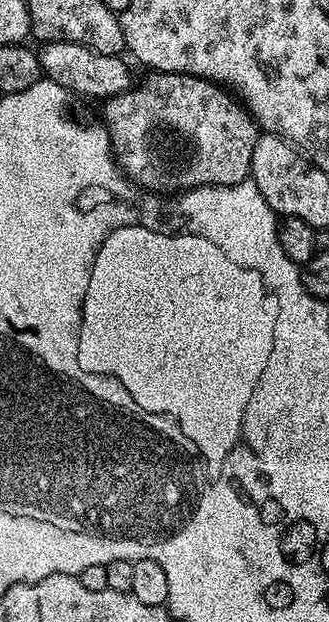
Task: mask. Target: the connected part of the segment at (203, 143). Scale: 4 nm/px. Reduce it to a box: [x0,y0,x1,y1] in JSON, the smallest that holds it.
[100,72,260,192]

